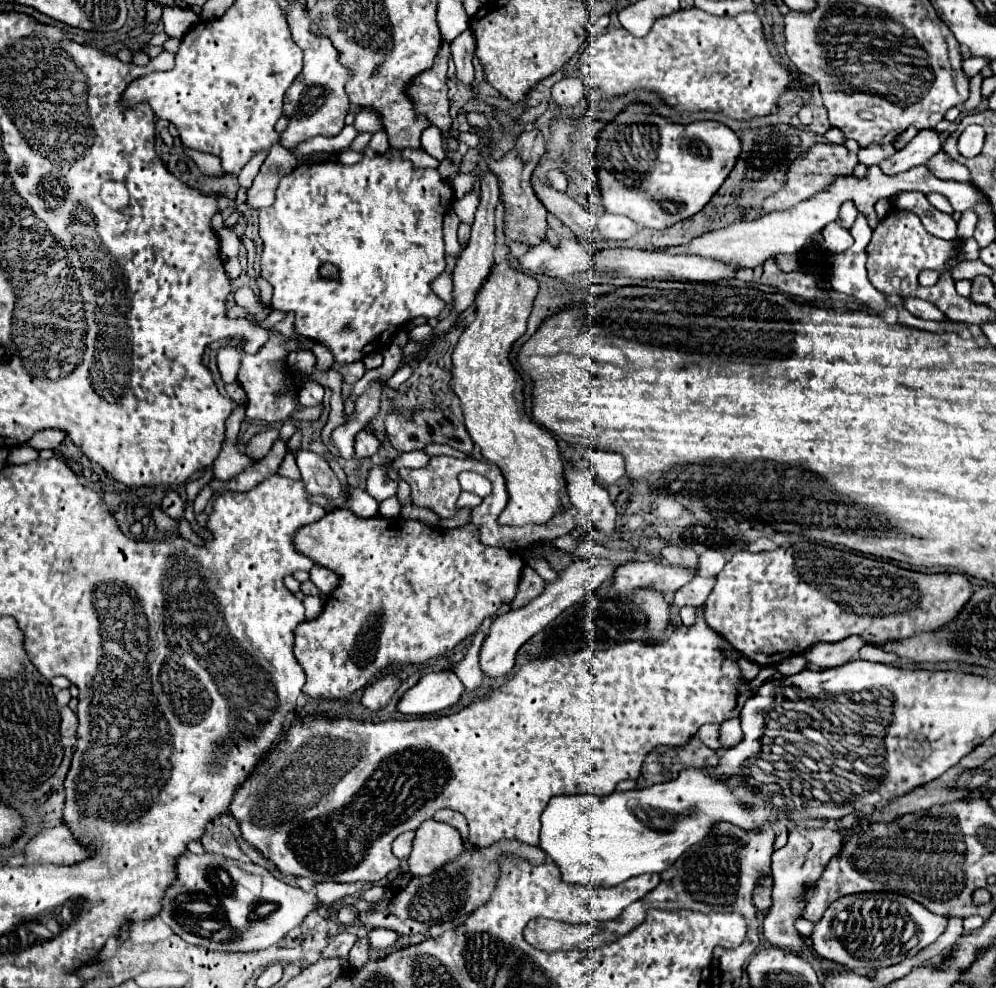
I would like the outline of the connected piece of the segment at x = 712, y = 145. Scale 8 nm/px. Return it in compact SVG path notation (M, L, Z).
M632 104L620 112L614 122L606 124L600 136L598 162L602 162L602 168L598 170L598 178L602 188L602 202L608 212L628 216L642 228L664 230L698 214L710 202L710 198L728 178L740 152L740 138L720 122L692 122L688 126L670 124L666 118L654 114L654 108L646 104Z

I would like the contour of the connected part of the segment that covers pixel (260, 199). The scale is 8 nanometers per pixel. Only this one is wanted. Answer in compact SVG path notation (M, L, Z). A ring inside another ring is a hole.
M278 142L272 144L268 158L264 160L258 176L254 178L252 188L246 192L246 204L250 210L266 208L274 202L274 192L282 176L290 174L296 168L298 160L290 154L290 150L284 150Z

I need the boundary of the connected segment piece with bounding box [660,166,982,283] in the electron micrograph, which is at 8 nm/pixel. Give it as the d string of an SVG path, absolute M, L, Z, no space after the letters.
M870 166L864 178L856 178L854 174L848 176L840 176L836 178L836 182L832 182L832 186L828 186L828 190L822 190L822 194L812 196L808 202L800 202L800 206L794 206L792 210L776 210L770 214L764 214L756 220L742 220L738 224L732 224L724 230L714 230L708 232L704 236L694 238L688 246L676 246L676 248L666 248L660 252L666 254L696 254L702 258L716 258L720 262L726 264L734 264L740 268L736 271L736 278L745 283L753 282L753 269L756 266L762 266L770 256L776 254L798 254L802 250L802 244L816 232L820 232L826 224L834 222L838 218L838 210L846 200L852 200L856 204L856 208L866 216L870 228L874 230L878 226L878 216L874 210L874 204L880 198L890 198L900 190L918 190L918 192L940 192L944 194L952 208L956 212L964 212L968 208L974 208L976 202L980 200L980 192L972 186L972 184L964 184L964 182L948 182L948 180L940 180L936 178L926 166L914 166L912 170L900 172L896 176L884 176L882 170L878 166Z

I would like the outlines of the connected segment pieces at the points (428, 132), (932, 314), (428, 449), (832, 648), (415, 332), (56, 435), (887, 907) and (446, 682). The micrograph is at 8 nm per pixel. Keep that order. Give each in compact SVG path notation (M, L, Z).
M434 126L426 128L424 134L422 134L422 148L432 156L436 158L438 162L442 160L448 160L448 150L444 148L444 142L440 138L440 130L436 130Z
M906 298L904 308L916 318L938 320L938 322L944 320L944 314L940 314L940 310L936 310L936 306L932 302L926 302L926 300L920 300L920 298Z
M429 444L423 449L426 454L430 457L435 455L447 455L453 456L455 458L465 458L467 454L460 452L450 446L440 445L440 444Z
M850 636L846 640L840 640L838 644L812 646L804 656L812 666L836 668L836 666L842 666L842 664L854 660L862 646L864 646L864 640L860 636Z
M422 324L422 326L414 326L410 330L410 338L416 340L416 342L422 342L422 340L428 340L432 336L432 326L428 324Z
M58 428L40 430L40 432L36 432L36 434L28 440L28 444L34 446L36 450L42 450L42 448L52 448L52 450L54 450L54 448L64 440L64 436L66 436L66 432L64 432L64 430L58 430Z
M868 892L866 894L852 894L852 896L842 896L836 902L830 904L830 908L826 910L824 918L814 926L812 934L808 936L812 940L812 948L818 952L818 956L838 962L850 970L856 968L884 968L884 966L892 966L902 962L906 956L914 956L918 954L922 948L926 948L928 944L932 944L946 928L946 920L944 916L932 914L930 910L926 910L922 904L914 902L912 898L906 896L898 896L894 892Z
M450 670L424 674L396 704L398 712L428 716L454 706L464 692L464 684Z

